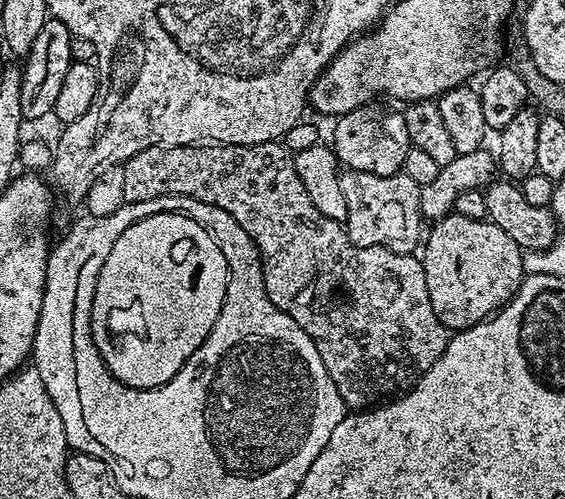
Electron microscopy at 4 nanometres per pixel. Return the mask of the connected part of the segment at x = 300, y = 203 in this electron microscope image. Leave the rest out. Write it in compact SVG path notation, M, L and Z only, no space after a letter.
M278 141L260 143L259 145L231 145L227 143L224 145L143 149L139 153L135 153L135 157L131 157L120 168L122 195L120 198L126 203L138 203L139 201L151 201L155 197L178 195L179 197L191 197L195 201L203 201L207 205L215 205L219 209L227 209L227 213L231 213L231 217L235 217L235 221L239 221L239 225L243 225L243 229L247 229L247 237L251 237L251 241L255 241L255 245L259 249L267 297L271 297L273 304L283 313L287 313L287 317L291 317L291 321L295 321L295 325L299 325L299 329L303 329L303 333L307 333L307 337L311 337L311 341L315 341L315 349L319 349L319 357L323 357L323 365L327 369L331 381L335 381L335 389L339 389L339 397L343 397L346 408L352 409L354 412L372 409L400 396L410 387L414 387L423 377L423 373L427 373L427 369L431 369L431 365L435 365L435 361L439 361L443 349L447 349L451 332L449 328L443 326L439 317L435 317L435 309L431 309L431 297L427 297L424 262L413 253L404 255L395 253L386 247L360 247L351 242L344 226L338 220L323 217L323 213L319 213L319 209L315 209L315 205L312 203L311 197L307 197L307 189L295 169L293 155L284 147L285 145L284 142Z

